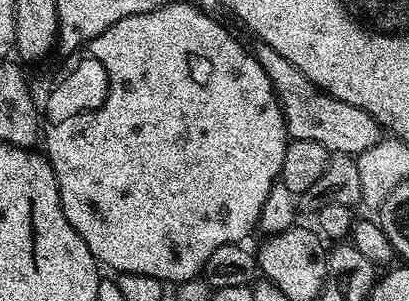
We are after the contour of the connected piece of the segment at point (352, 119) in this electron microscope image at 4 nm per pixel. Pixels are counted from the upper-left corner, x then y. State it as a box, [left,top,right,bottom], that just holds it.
[253,42,383,157]

